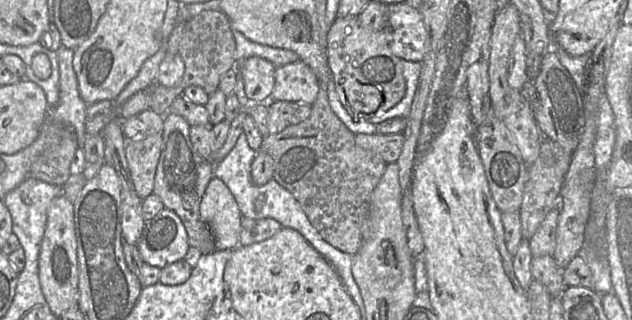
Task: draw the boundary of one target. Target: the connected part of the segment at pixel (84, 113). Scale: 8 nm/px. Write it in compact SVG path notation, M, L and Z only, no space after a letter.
M63 45L56 51L59 64L59 100L53 108L54 117L62 123L74 127L79 148L83 148L85 125L87 119L97 114L112 113L114 100L102 100L87 105L81 98L78 89L78 80L73 67L75 49Z

